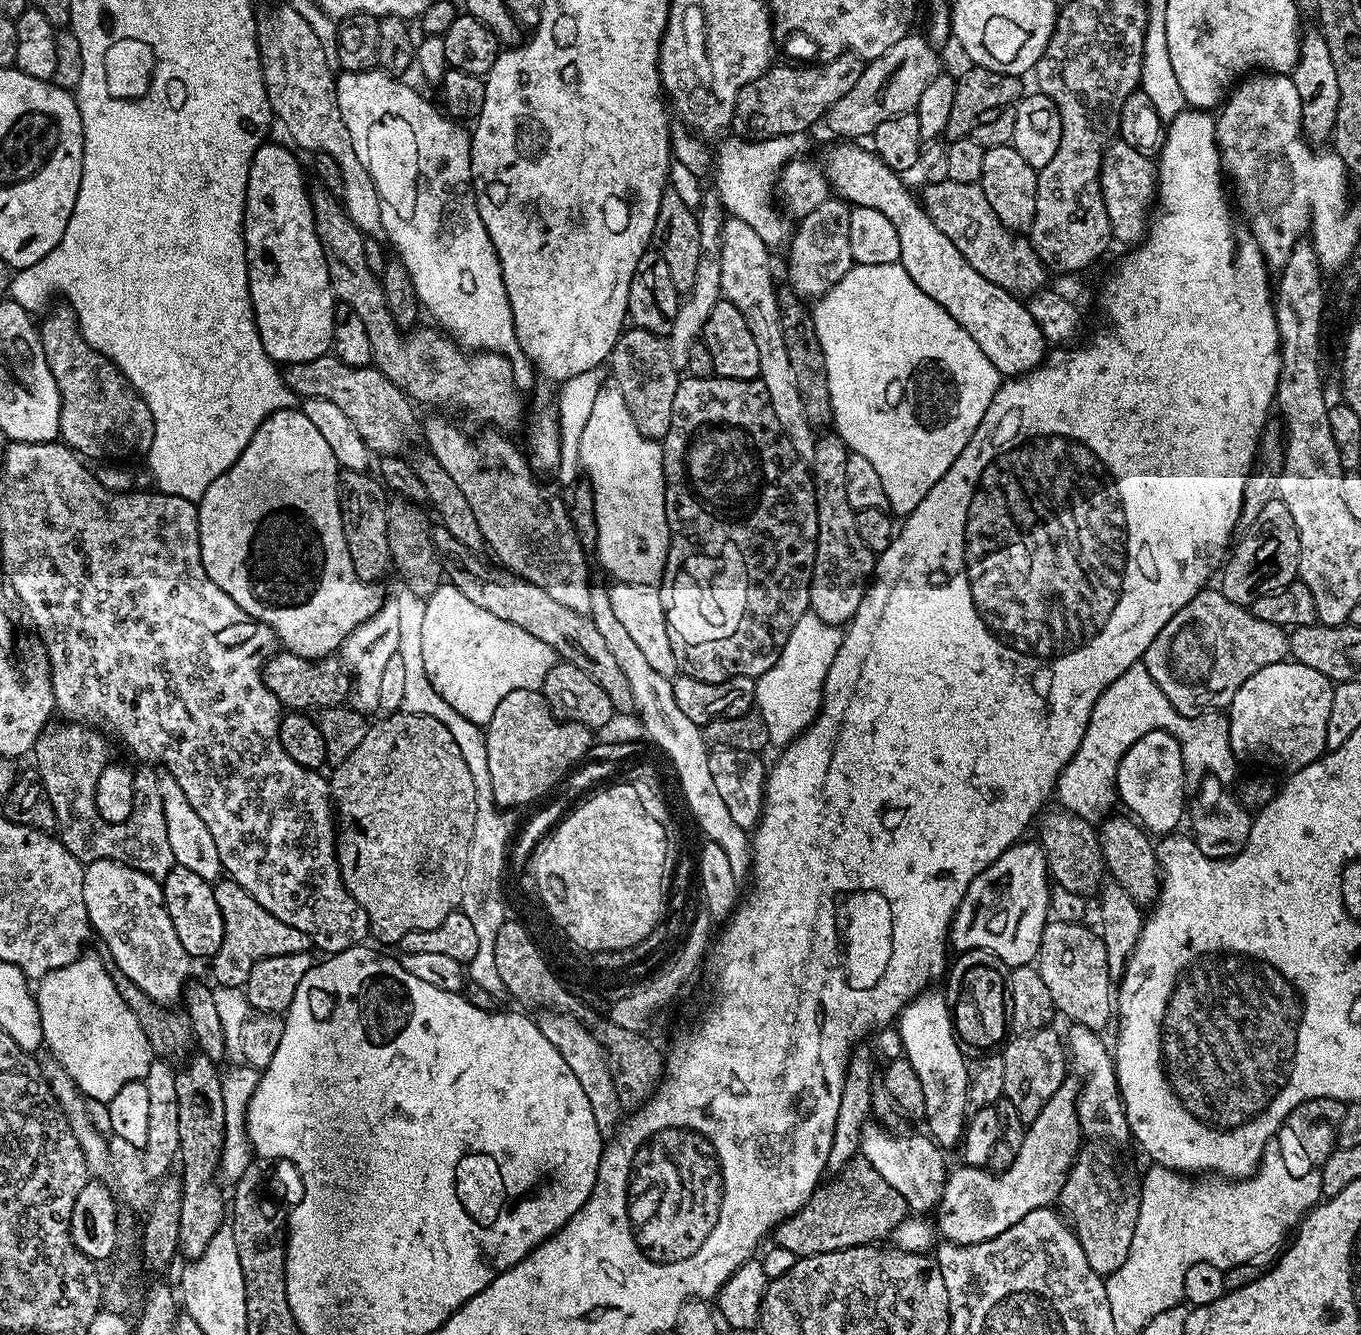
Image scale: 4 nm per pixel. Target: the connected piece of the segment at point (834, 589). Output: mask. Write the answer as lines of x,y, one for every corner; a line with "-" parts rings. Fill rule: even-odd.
828,430
817,435
814,458
810,461
812,485
816,487
818,542
808,602
811,612
819,620
837,626
847,625
854,618
873,579
877,561
858,535
854,526
856,509
846,499
846,458
849,451
843,438

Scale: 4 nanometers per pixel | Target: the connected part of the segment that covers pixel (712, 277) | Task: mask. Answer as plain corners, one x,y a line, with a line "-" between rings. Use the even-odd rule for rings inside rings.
708,190
704,193
704,198
700,202
696,212
696,221
700,231
700,257
698,258
698,271
694,278
694,286
681,299
678,318
674,318
674,330
667,336
670,358
674,362
677,370
687,369
690,362
690,346
701,335
702,329
706,326
706,318
710,318
710,310
722,299
720,287
722,286
722,242
720,235
724,229
726,213
724,204
720,200
720,195
715,190

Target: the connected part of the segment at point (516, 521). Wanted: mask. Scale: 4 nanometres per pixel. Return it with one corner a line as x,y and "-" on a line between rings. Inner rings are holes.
432,414
428,421
423,421
422,436
428,439
427,451
438,462
442,462
442,470
454,478
458,490
466,498
470,510
474,514
478,526
482,530
482,538
487,551
492,551
497,556
499,563
504,568
521,576
526,582
540,586
550,594
555,601
568,606
570,610
581,613
590,613
590,594
593,581
588,581
588,556
580,545
582,539
570,511
569,505
564,504
552,492
547,492
534,475
529,461
511,444
509,437
499,430
487,430
477,440
471,440
460,428
455,428
448,420
443,420
440,414

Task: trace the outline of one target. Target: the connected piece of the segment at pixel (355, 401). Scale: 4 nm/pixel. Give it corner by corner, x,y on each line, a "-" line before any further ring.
335,354
319,356
310,362
298,362
291,365
283,373
288,387
297,397
326,398
326,402
334,402
350,422
358,430
362,442
366,442
369,453
381,456
398,456
408,444
408,436
417,435
418,420
413,401
404,395
404,391
390,382
386,374
382,374
375,366
355,368
339,360

